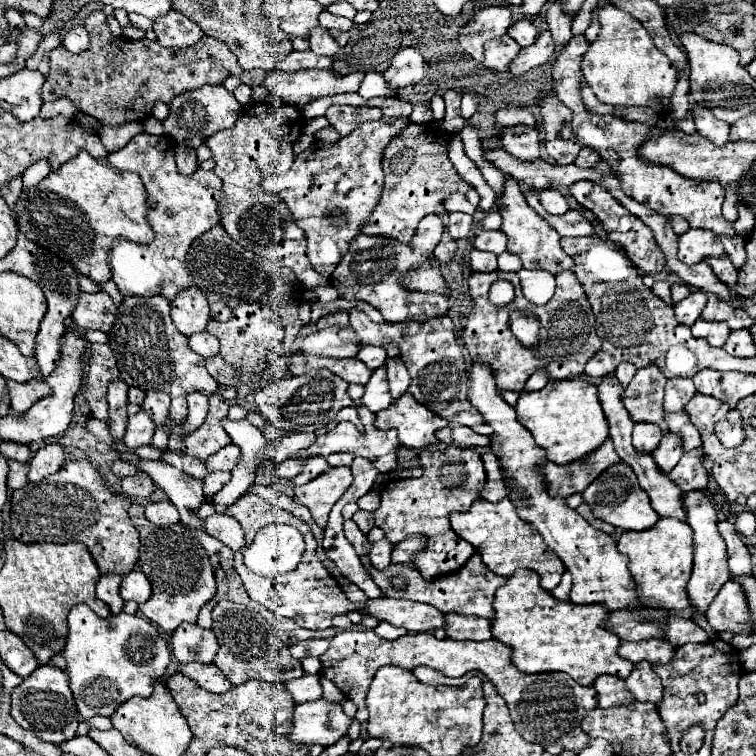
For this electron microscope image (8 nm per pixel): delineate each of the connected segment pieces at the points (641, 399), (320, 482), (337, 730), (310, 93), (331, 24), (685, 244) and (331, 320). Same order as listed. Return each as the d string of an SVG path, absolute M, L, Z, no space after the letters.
M654 363L636 371L622 397L632 421L648 421L658 425L664 423L664 385L666 377Z
M332 467L328 473L294 489L294 501L310 509L312 519L320 529L326 527L331 508L352 483L348 467Z
M316 699L294 707L294 729L290 737L304 745L334 745L346 735L352 717L348 717L340 703Z
M310 69L304 73L268 73L266 87L272 95L280 97L288 105L304 109L310 101L336 93L358 91L364 73L354 71L348 75L338 75L332 69Z
M322 11L320 13L320 27L324 29L340 29L340 31L350 31L352 29L352 21L346 19L346 17L340 17L340 15L334 15L334 13L328 13L328 11Z
M688 229L678 235L678 259L686 265L694 265L710 255L724 255L724 247L714 233L708 233L706 229Z
M336 311L336 313L330 313L330 315L320 317L316 321L318 329L326 329L326 327L332 327L332 325L340 325L340 327L348 325L348 313L346 311Z

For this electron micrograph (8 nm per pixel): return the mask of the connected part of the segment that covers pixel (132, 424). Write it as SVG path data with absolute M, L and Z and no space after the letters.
M144 411L128 417L128 429L124 435L124 445L128 449L138 449L138 447L150 445L154 429L156 429L156 425L150 421L148 413L144 413Z

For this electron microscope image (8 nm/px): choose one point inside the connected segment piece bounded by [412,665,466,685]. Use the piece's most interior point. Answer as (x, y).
(425, 674)

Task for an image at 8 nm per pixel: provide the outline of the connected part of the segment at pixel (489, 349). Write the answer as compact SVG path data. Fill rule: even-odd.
M496 269L492 273L472 271L468 277L468 285L470 285L470 295L474 299L474 307L472 307L472 313L468 315L468 323L464 327L462 339L464 339L464 345L470 351L472 359L480 359L480 361L492 365L496 385L500 391L506 391L506 389L522 391L526 379L540 369L544 369L544 373L550 379L576 379L584 373L586 361L600 351L602 341L596 335L596 321L594 321L592 307L588 303L588 297L582 291L582 285L576 281L576 275L572 271L558 273L556 293L544 307L536 307L524 299L522 291L520 291L518 273L506 273L500 269ZM496 279L508 279L516 287L516 297L510 305L496 307L488 301L488 287ZM514 311L536 313L536 321L538 321L540 333L542 333L542 343L536 349L524 347L510 331L508 319L510 319L510 313L514 313Z

